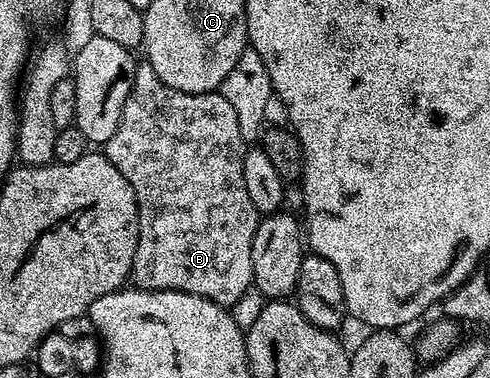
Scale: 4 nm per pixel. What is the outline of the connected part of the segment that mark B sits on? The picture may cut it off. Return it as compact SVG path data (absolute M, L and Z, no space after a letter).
M144 61L138 62L135 69L135 81L131 85L131 93L127 93L127 105L123 105L123 113L115 133L103 144L103 154L127 177L131 189L135 189L135 201L139 209L139 245L135 249L135 261L131 272L131 283L134 288L143 291L182 291L210 299L226 309L232 308L243 293L253 286L253 270L251 269L251 241L255 237L255 229L259 222L259 212L251 205L251 196L247 194L247 185L243 182L243 157L247 143L241 139L238 118L230 102L220 93L208 95L188 95L182 91L171 89L155 77L155 69Z

